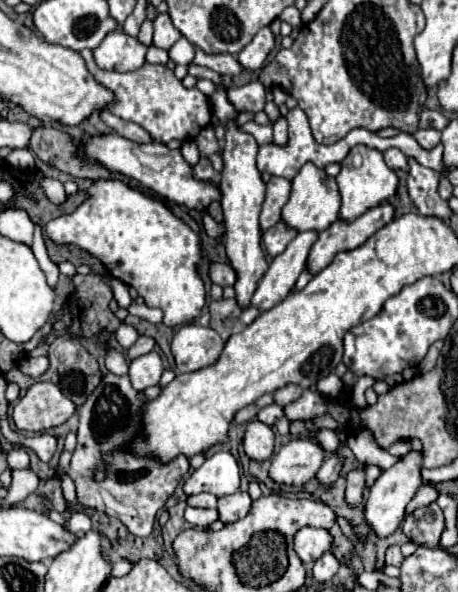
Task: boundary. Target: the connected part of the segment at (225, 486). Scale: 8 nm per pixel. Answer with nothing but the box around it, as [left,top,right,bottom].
[184,452,240,498]

